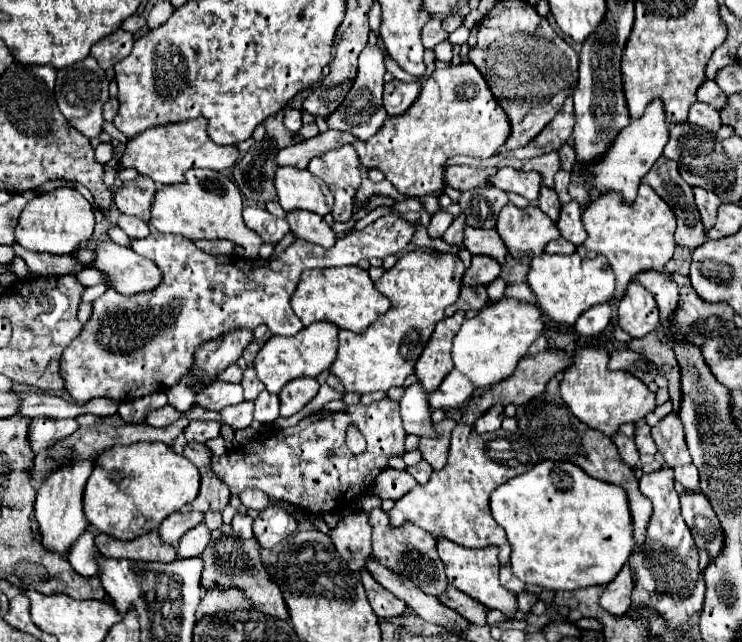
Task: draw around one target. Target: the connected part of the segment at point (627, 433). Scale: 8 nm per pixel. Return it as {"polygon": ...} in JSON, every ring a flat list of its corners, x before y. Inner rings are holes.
{"polygon":[[633,424,621,426,613,440,619,448,619,454,621,454,623,462,629,464,629,468,635,468,635,464,639,460,639,452,637,452,637,446,635,446,635,426]]}

